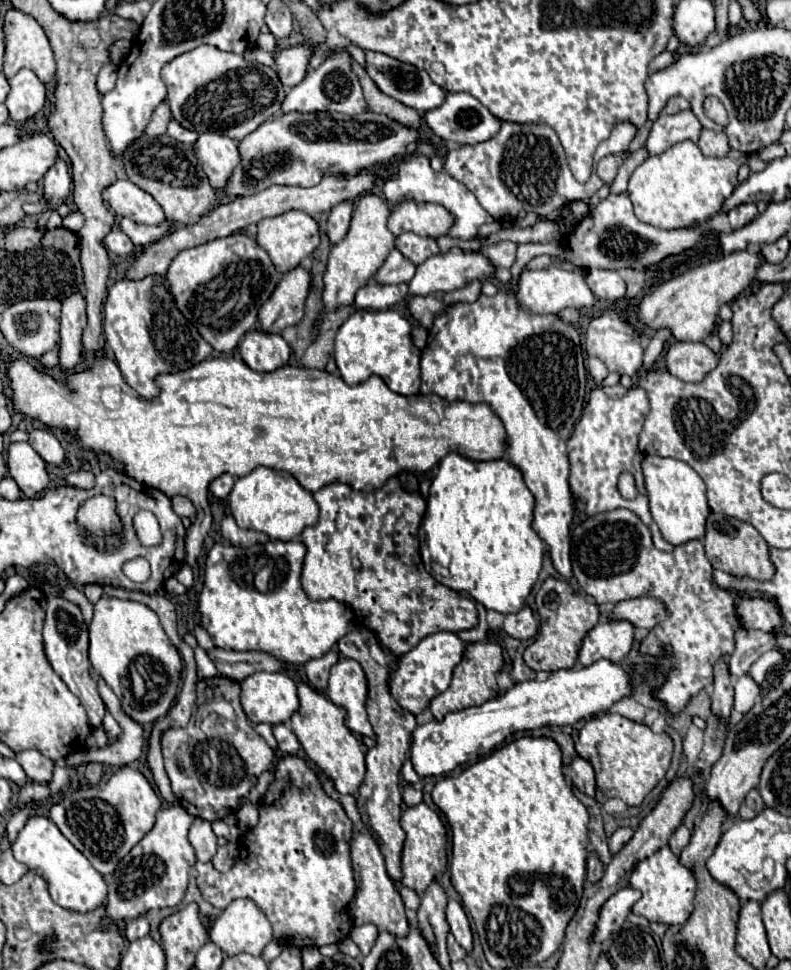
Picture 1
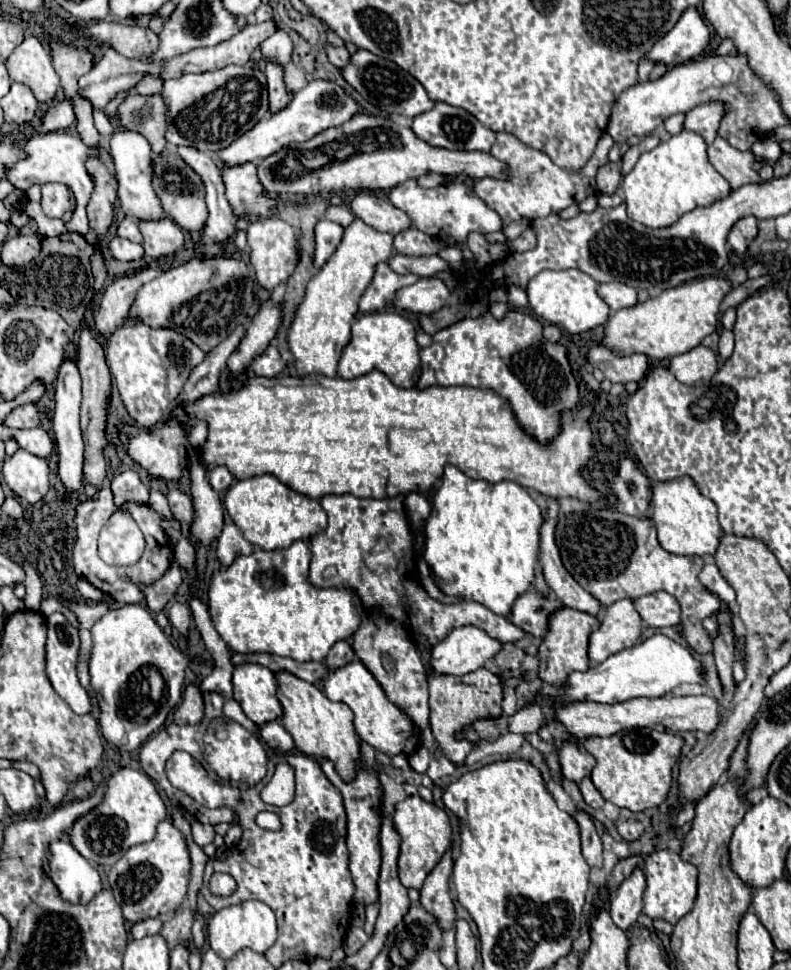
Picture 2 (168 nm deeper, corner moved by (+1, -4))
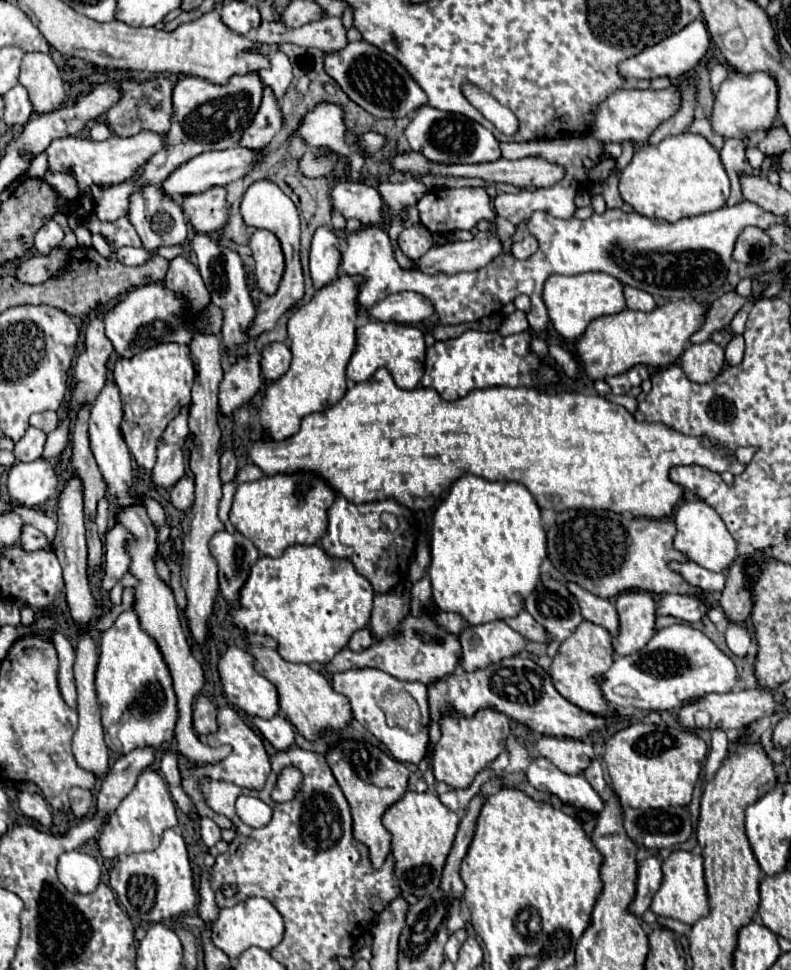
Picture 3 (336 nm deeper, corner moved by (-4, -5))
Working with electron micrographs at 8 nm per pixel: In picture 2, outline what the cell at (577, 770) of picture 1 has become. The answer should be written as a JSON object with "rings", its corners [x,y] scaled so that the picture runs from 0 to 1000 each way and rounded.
{"rings":[[[716,763],[705,771],[705,781],[708,781],[708,792],[713,802],[723,806],[733,806],[738,800],[743,800],[753,788],[751,779],[743,777],[736,769],[728,769],[726,765]]]}

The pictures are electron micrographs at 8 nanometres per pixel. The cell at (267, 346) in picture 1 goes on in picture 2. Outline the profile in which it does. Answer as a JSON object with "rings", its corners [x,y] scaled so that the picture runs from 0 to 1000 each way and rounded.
{"rings":[[[339,357],[321,373],[319,373],[319,384],[324,388],[334,388],[334,390],[346,390],[351,386],[357,386],[362,381],[362,373],[354,369],[354,363],[349,361],[349,357]]]}

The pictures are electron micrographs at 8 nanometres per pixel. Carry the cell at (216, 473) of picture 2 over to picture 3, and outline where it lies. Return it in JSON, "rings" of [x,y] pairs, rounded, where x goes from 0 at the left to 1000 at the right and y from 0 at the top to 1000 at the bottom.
{"rings":[[[287,463],[279,469],[279,490],[277,492],[282,498],[290,498],[297,494],[297,490],[300,490],[300,473],[297,473],[295,465]]]}

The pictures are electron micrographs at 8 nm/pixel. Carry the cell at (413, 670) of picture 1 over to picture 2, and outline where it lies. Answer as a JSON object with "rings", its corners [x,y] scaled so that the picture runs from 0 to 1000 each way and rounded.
{"rings":[[[584,645],[569,652],[559,664],[546,668],[544,687],[556,695],[592,695],[609,689],[635,668],[635,662],[602,645]]]}

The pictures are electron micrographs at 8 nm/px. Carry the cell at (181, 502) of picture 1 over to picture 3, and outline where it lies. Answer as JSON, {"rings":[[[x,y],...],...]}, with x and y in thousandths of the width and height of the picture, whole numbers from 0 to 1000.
{"rings":[[[239,492],[226,494],[219,500],[219,504],[216,504],[216,519],[219,519],[219,523],[229,525],[229,527],[236,527],[244,521],[244,516],[247,516],[244,508],[247,508],[244,494],[239,494]]]}

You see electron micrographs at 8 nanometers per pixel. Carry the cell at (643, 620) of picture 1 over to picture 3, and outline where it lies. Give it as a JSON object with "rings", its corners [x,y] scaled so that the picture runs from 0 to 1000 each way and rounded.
{"rings":[[[838,613],[831,624],[831,634],[848,634],[869,642],[884,640],[894,632],[894,624],[876,613]]]}

